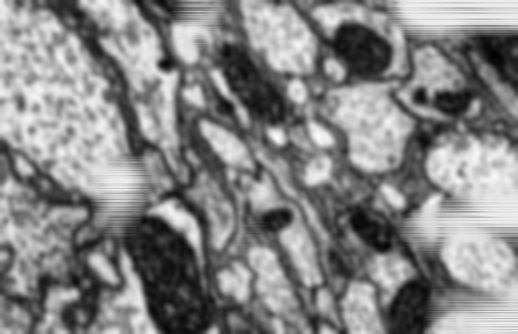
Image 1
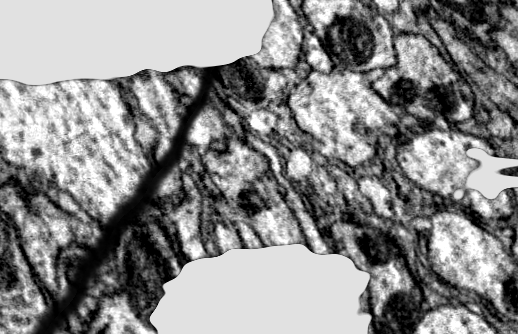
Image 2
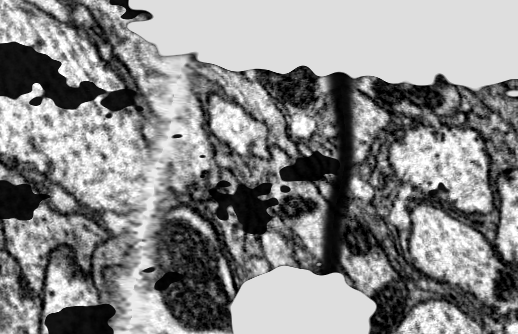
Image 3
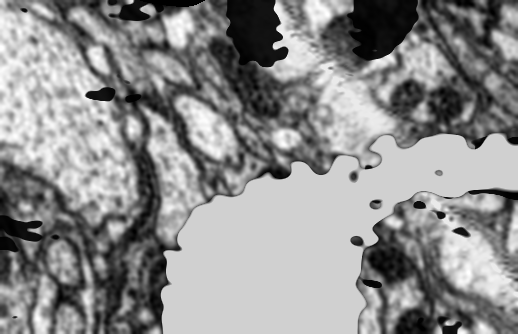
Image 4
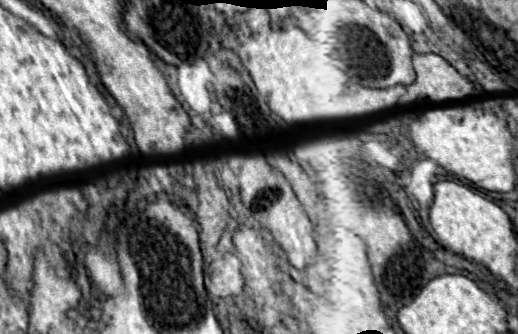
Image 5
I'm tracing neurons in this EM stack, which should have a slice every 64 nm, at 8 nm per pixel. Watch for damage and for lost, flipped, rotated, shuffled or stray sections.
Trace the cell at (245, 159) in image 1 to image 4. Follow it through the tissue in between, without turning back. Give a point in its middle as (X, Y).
(211, 133)

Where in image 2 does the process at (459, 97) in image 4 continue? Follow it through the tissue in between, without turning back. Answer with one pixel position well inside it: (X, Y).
(423, 84)

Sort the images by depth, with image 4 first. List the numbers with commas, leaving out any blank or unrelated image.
4, 2, 3, 5, 1

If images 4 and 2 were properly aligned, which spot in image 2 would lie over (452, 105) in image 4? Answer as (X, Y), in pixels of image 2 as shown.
(448, 103)

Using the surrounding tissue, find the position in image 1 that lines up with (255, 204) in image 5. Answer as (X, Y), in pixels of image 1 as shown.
(262, 221)

